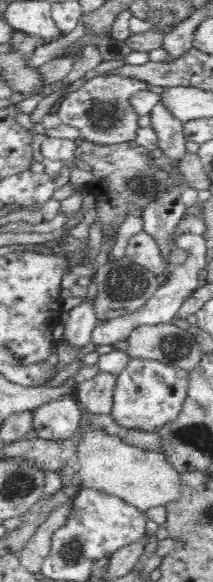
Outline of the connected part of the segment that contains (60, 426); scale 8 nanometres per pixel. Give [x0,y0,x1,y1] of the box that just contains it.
[33,394,84,440]

